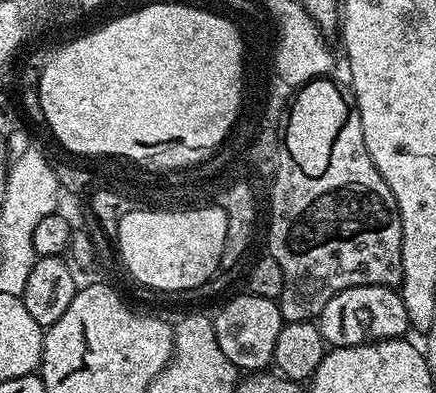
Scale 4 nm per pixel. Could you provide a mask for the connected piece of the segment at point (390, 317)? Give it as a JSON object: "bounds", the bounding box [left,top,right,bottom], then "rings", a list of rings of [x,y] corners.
{"bounds":[315,285,410,346],"rings":[[[364,285],[339,291],[323,307],[321,316],[315,321],[317,330],[323,335],[326,346],[355,346],[364,344],[369,338],[385,340],[402,338],[410,328],[407,319],[407,307],[403,307],[403,299],[396,288],[388,285]]]}

